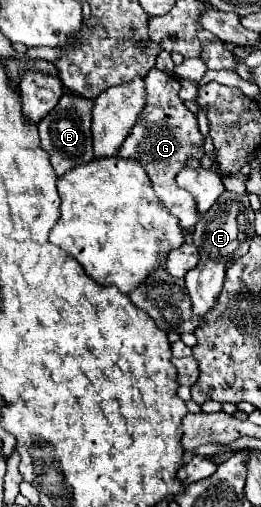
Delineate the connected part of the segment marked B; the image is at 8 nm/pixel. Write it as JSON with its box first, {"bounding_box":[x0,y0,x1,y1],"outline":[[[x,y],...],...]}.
{"bounding_box":[40,96,94,176],"outline":[[[62,96],[60,102],[52,108],[52,112],[48,112],[40,124],[40,140],[42,140],[42,148],[50,154],[50,162],[52,168],[56,170],[58,176],[66,174],[68,170],[72,170],[78,164],[86,164],[94,158],[92,152],[92,132],[90,132],[90,122],[92,122],[92,100],[90,98],[82,98],[82,96]]]}

